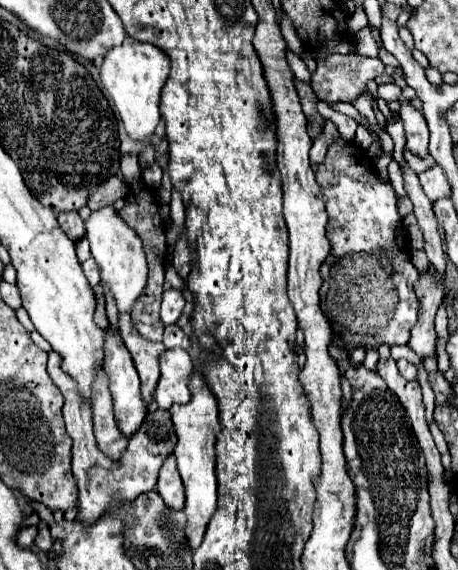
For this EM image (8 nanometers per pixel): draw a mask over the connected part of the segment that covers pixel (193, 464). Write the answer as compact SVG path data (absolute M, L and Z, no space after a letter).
M195 365L189 381L191 389L191 401L185 405L173 405L169 409L171 421L177 433L177 445L175 445L175 457L179 465L179 473L185 485L185 515L187 515L187 541L193 549L197 549L203 541L203 533L207 529L207 523L211 515L217 509L217 477L215 477L215 433L219 429L219 409L217 399L213 393L209 393L209 385L205 385L205 379L201 375L201 369Z

